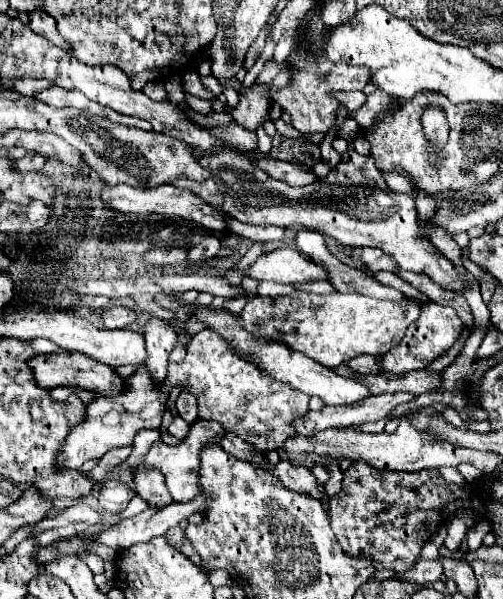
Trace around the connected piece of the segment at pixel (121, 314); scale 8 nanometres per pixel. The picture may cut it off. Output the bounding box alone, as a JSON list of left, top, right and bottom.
[102,307,136,329]

